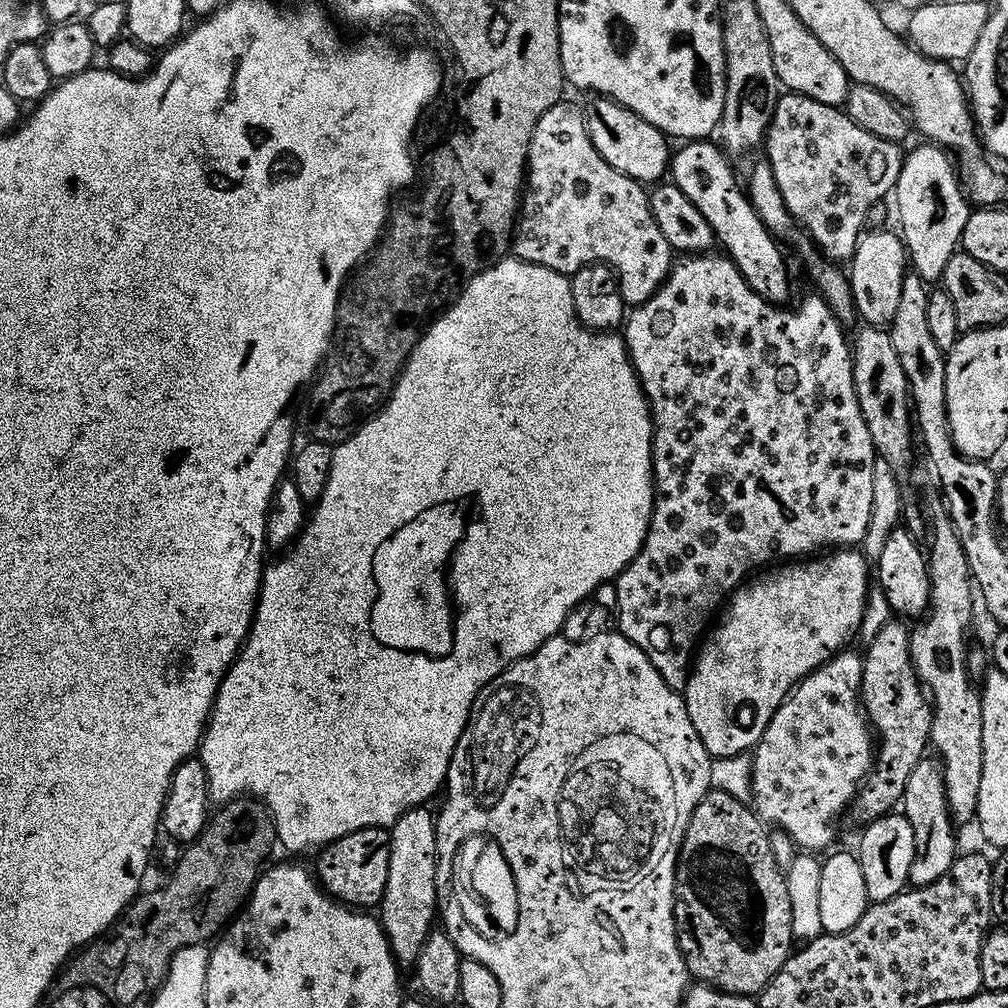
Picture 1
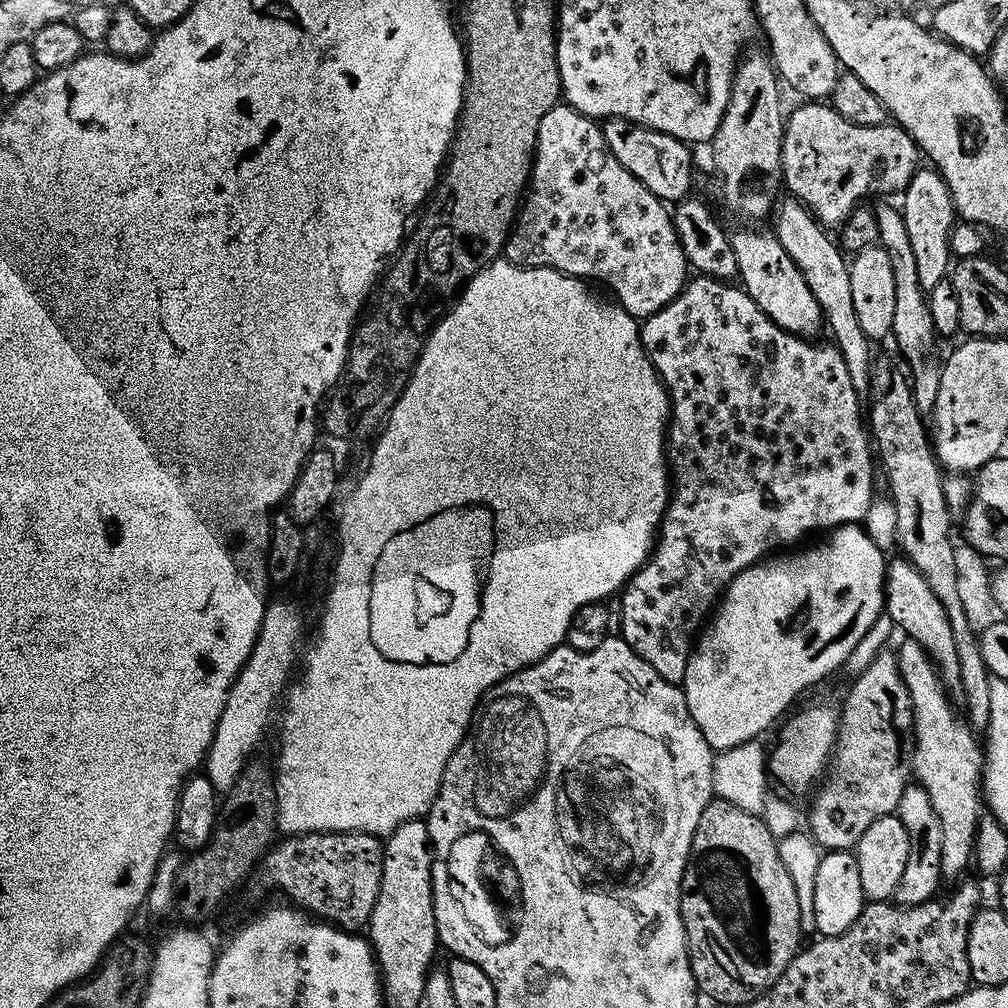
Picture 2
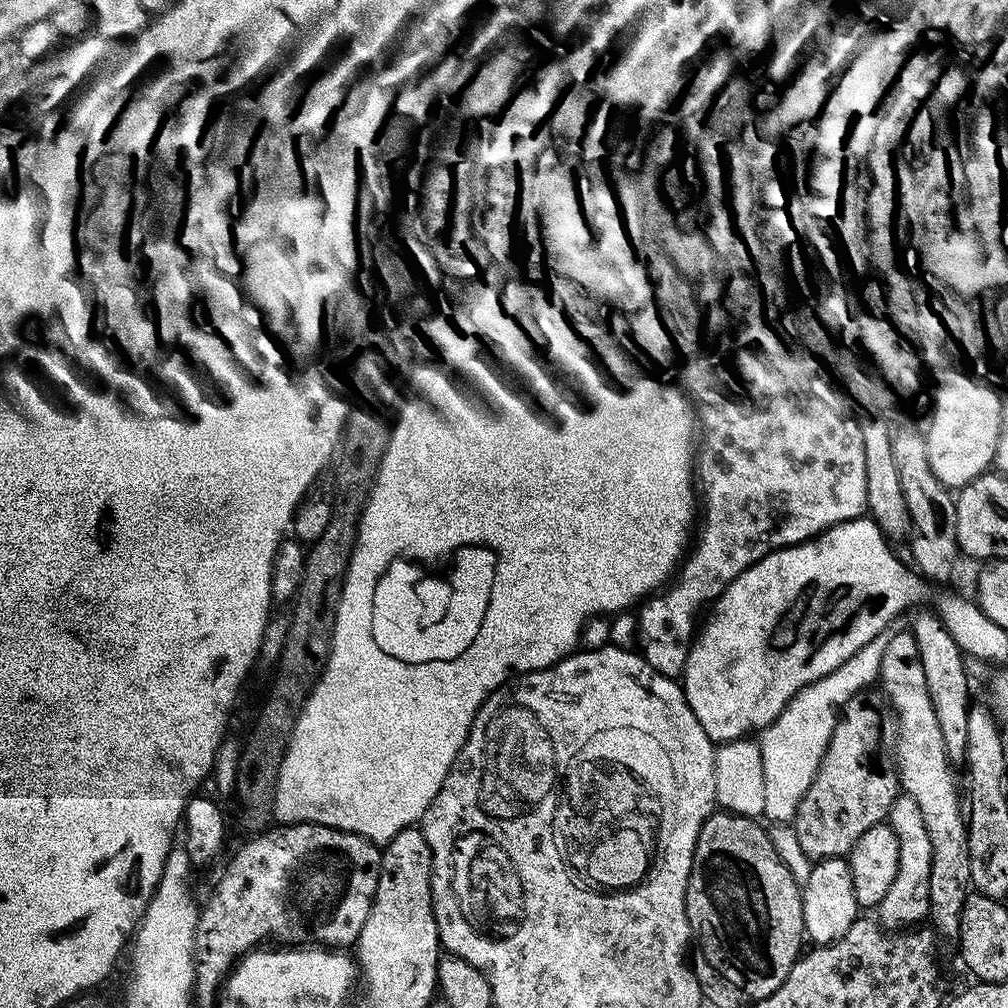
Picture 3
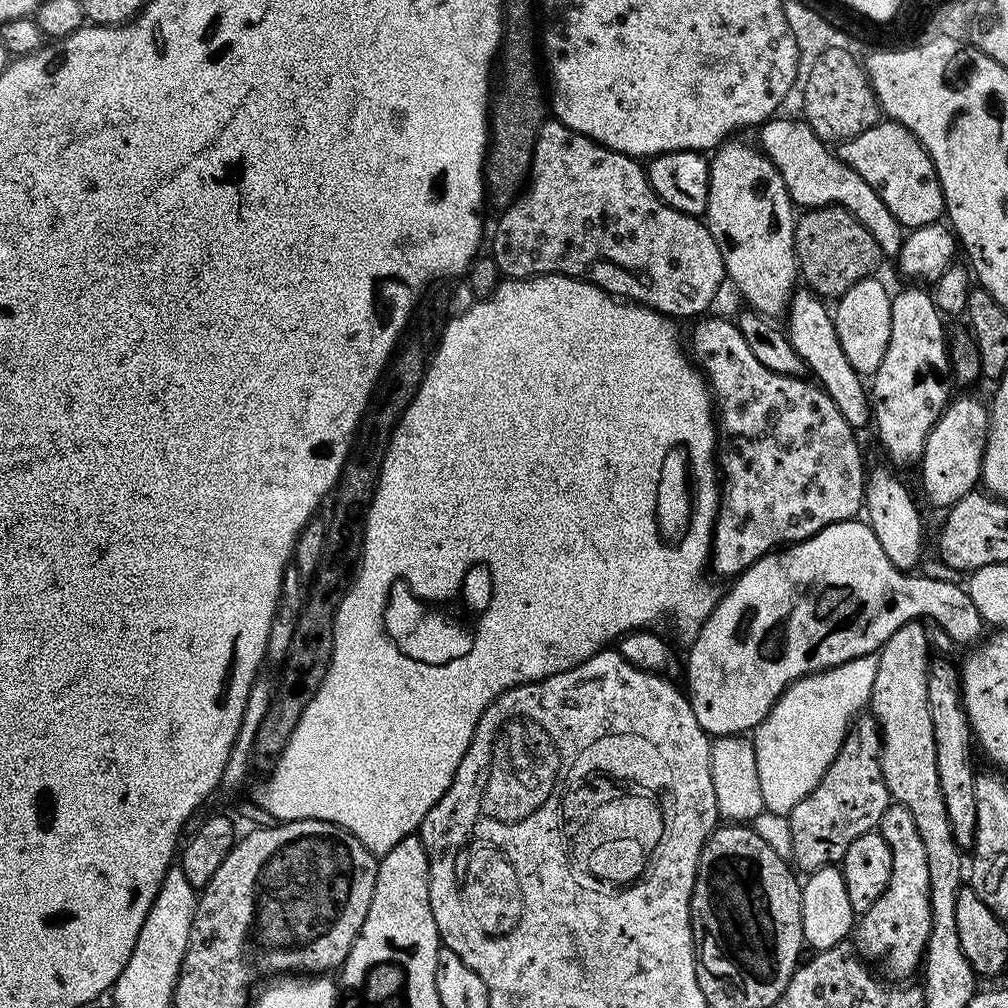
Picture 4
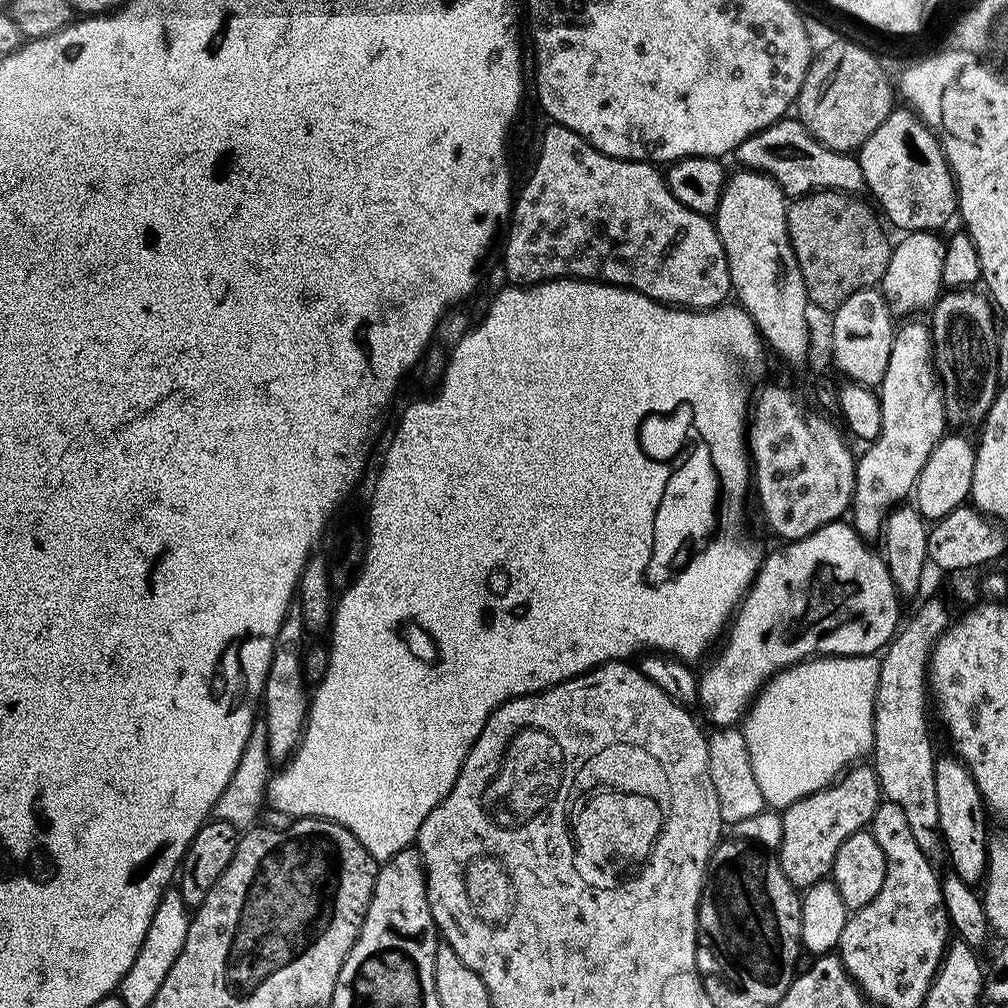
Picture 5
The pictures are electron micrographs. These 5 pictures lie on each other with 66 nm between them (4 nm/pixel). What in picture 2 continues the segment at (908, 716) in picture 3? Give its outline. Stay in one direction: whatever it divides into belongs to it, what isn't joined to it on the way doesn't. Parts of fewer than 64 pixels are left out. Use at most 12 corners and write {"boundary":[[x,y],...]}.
{"boundary":[[918,642],[896,665],[943,881],[973,863],[985,753]]}

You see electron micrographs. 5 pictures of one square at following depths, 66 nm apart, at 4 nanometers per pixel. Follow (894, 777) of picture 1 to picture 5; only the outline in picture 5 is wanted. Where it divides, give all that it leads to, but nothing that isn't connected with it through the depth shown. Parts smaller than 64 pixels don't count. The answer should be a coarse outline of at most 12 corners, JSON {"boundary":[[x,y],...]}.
{"boundary":[[860,762],[782,812],[778,859],[797,890],[831,873],[882,802]]}

